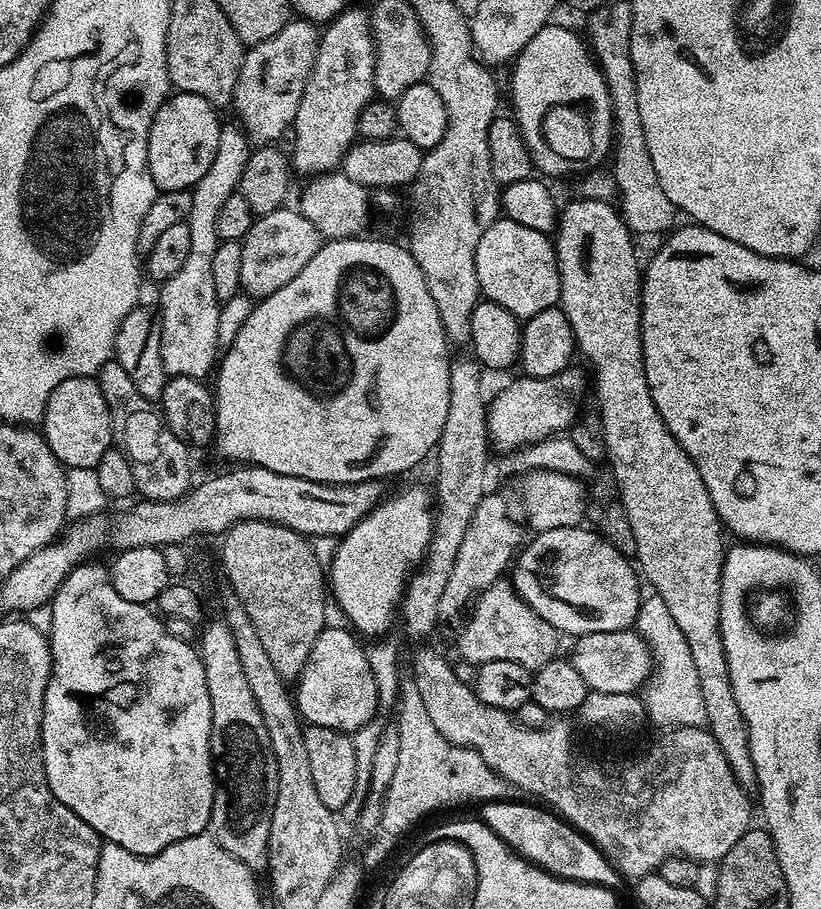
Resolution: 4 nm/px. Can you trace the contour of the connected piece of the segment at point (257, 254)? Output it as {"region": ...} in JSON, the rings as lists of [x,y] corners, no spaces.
{"region":[[[285,206],[265,216],[255,217],[242,241],[241,289],[256,296],[252,298],[263,298],[274,294],[274,290],[282,290],[282,286],[286,286],[286,282],[295,278],[298,270],[314,258],[321,243],[320,231],[295,207]]]}

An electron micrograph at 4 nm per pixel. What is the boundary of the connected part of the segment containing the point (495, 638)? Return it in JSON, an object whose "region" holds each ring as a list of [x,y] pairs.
{"region":[[[497,582],[480,593],[463,624],[464,629],[456,640],[456,648],[460,651],[458,656],[477,666],[505,660],[535,670],[546,666],[546,662],[557,659],[559,652],[556,651],[560,648],[560,640],[562,641],[561,633],[550,626],[550,622],[542,619],[508,582]]]}

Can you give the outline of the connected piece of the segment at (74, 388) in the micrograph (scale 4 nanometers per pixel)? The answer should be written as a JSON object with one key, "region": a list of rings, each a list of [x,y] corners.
{"region":[[[91,376],[66,378],[66,382],[54,386],[46,402],[42,435],[65,469],[95,469],[102,454],[113,447],[110,410],[106,410],[106,398],[102,398],[99,379]]]}

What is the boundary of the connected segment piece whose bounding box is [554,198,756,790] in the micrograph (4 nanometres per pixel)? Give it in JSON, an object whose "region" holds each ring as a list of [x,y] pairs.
{"region":[[[579,199],[559,209],[554,229],[556,265],[560,275],[558,307],[566,314],[570,330],[574,330],[579,355],[588,359],[596,375],[595,407],[606,438],[606,464],[612,467],[612,476],[620,491],[618,501],[625,507],[631,529],[634,530],[637,542],[635,563],[643,579],[652,583],[651,591],[660,596],[662,602],[666,602],[674,623],[678,625],[678,630],[682,630],[682,638],[686,638],[686,646],[690,646],[690,658],[694,658],[694,671],[698,674],[698,690],[702,690],[706,708],[705,725],[708,731],[714,742],[718,742],[722,754],[726,754],[726,762],[730,762],[734,778],[738,778],[745,790],[752,790],[756,788],[756,767],[754,758],[750,758],[748,727],[742,718],[742,710],[738,710],[733,687],[730,686],[730,670],[726,666],[726,650],[722,646],[720,633],[720,583],[726,551],[720,515],[714,510],[710,490],[706,490],[706,482],[702,482],[698,466],[694,466],[686,450],[682,450],[674,434],[670,434],[666,422],[662,422],[662,414],[658,414],[658,406],[654,406],[654,398],[646,382],[640,337],[642,264],[636,261],[633,233],[628,231],[623,216],[608,200]]]}

